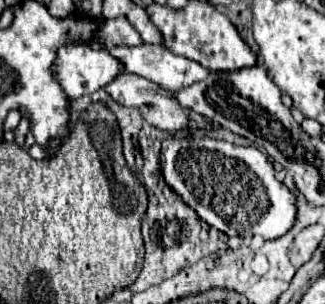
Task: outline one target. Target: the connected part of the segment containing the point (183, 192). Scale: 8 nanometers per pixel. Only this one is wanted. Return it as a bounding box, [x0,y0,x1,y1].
[160,136,298,240]

